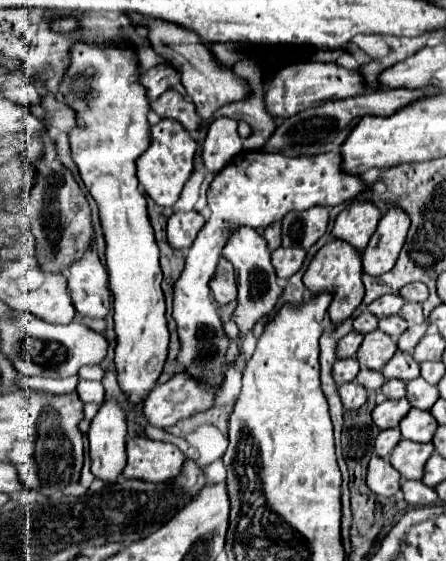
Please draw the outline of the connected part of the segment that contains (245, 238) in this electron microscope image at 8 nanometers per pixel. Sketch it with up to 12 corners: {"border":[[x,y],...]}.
{"border":[[253,228],[237,230],[223,248],[235,266],[237,352],[269,316],[283,288],[271,252]]}

